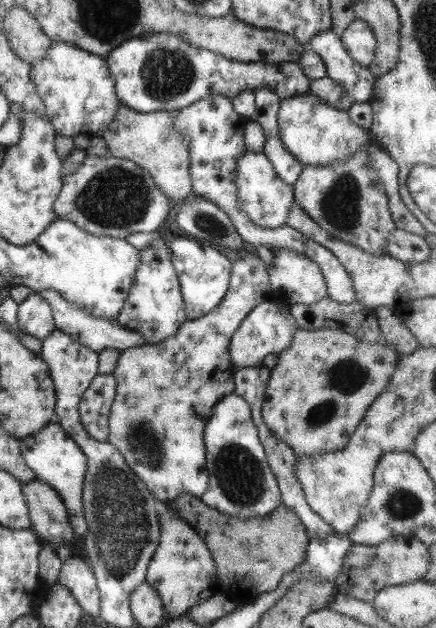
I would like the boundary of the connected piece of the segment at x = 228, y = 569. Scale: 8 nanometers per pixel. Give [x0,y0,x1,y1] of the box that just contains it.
[164,495,309,605]

